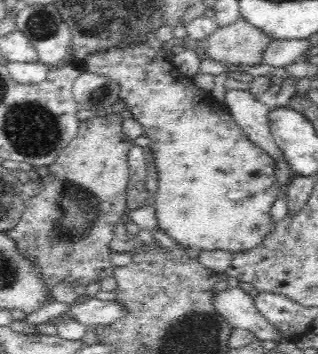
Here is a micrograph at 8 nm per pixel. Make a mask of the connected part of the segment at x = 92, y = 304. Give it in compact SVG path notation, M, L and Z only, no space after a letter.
M91 298L83 305L74 307L68 312L67 317L73 317L80 323L88 326L109 326L116 323L116 320L127 316L124 306L116 301L100 301L100 299Z

